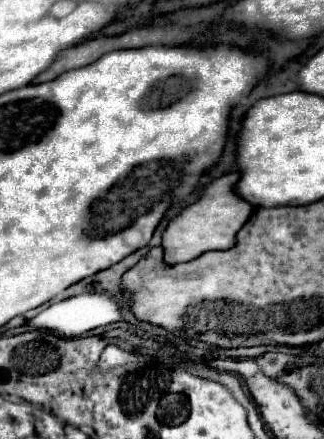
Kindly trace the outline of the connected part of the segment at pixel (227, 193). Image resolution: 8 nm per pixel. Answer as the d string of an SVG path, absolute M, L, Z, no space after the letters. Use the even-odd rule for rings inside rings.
M229 173L229 175L213 179L209 185L205 185L205 189L201 191L201 197L195 203L183 207L169 221L169 225L165 227L161 235L163 261L167 261L169 265L175 265L175 263L191 261L205 251L229 249L235 245L237 231L243 227L243 223L253 213L253 207L245 203L243 199L239 199L235 193L237 179L239 179L237 173Z

